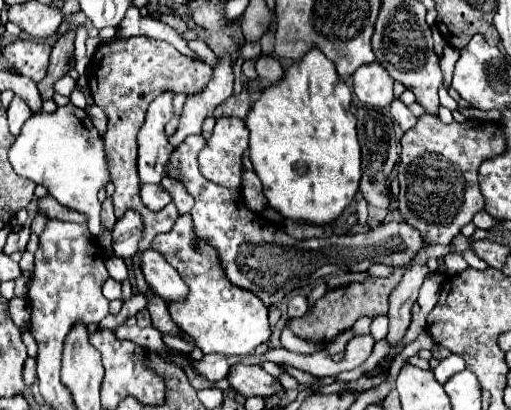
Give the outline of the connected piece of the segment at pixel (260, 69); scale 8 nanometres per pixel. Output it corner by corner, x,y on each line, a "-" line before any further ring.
261,55
259,59
257,59
257,73
259,73
259,77
263,77
263,79
267,79
271,85
275,85
275,83
279,83
281,79
283,79
283,67
281,67
281,63
275,59
275,57
271,57
271,55

